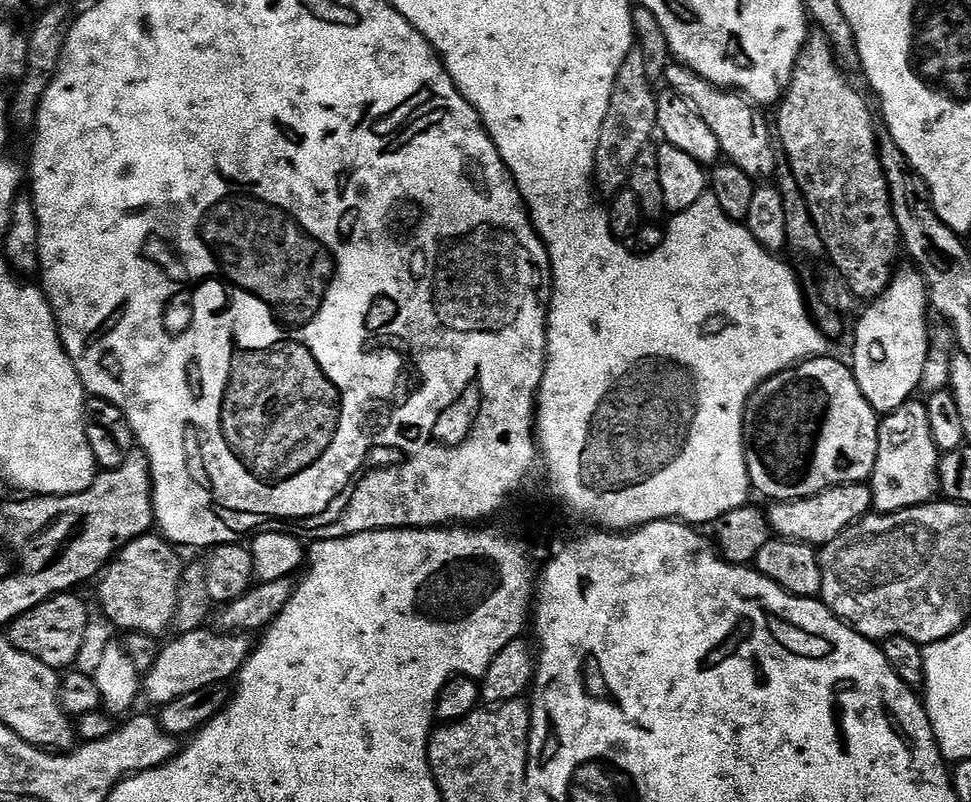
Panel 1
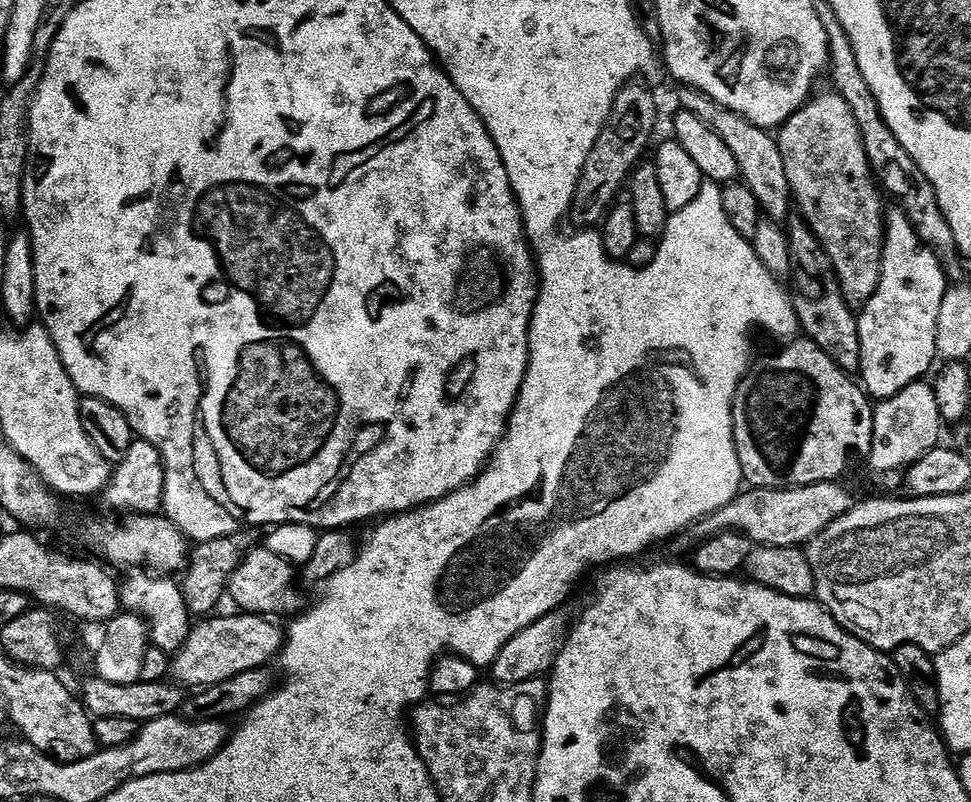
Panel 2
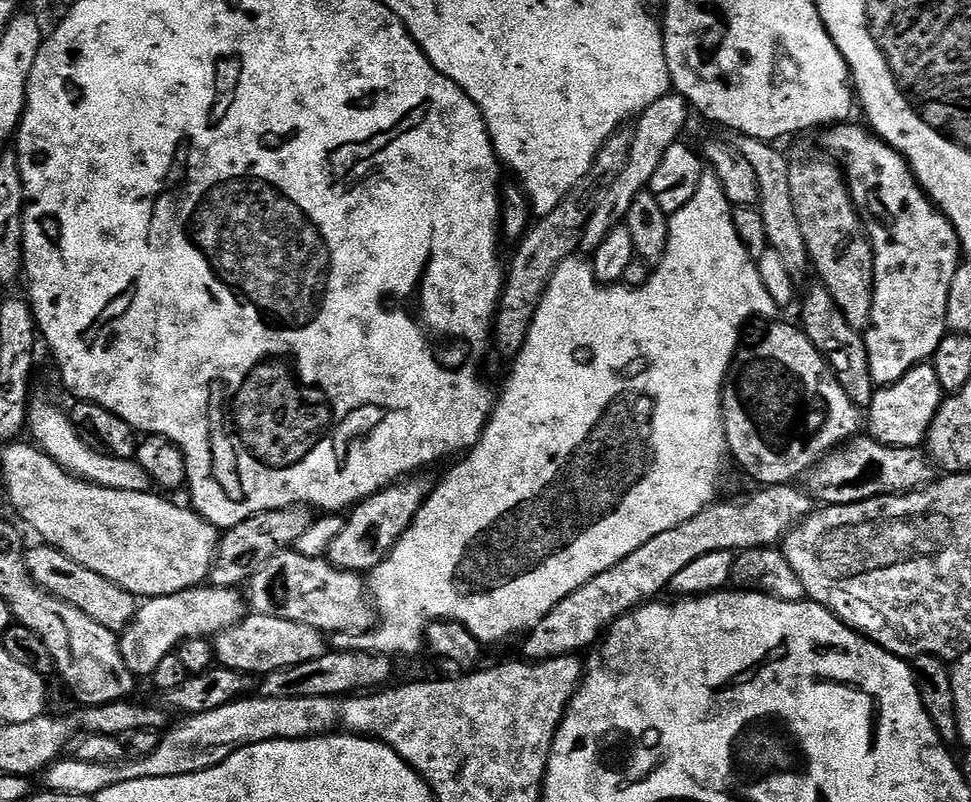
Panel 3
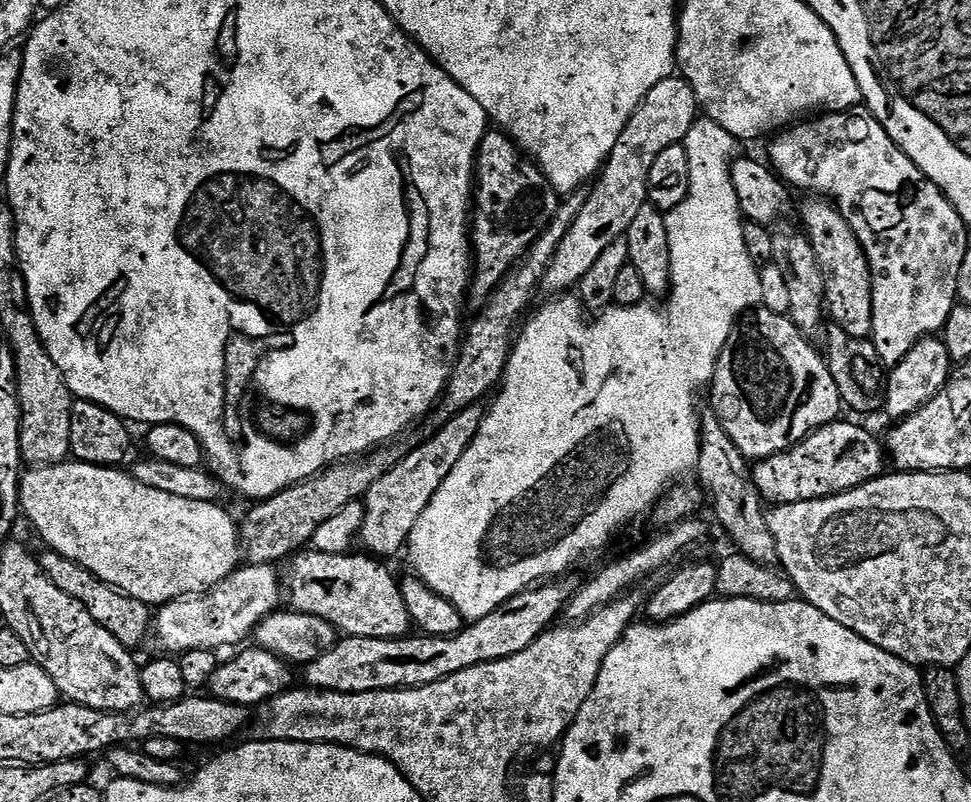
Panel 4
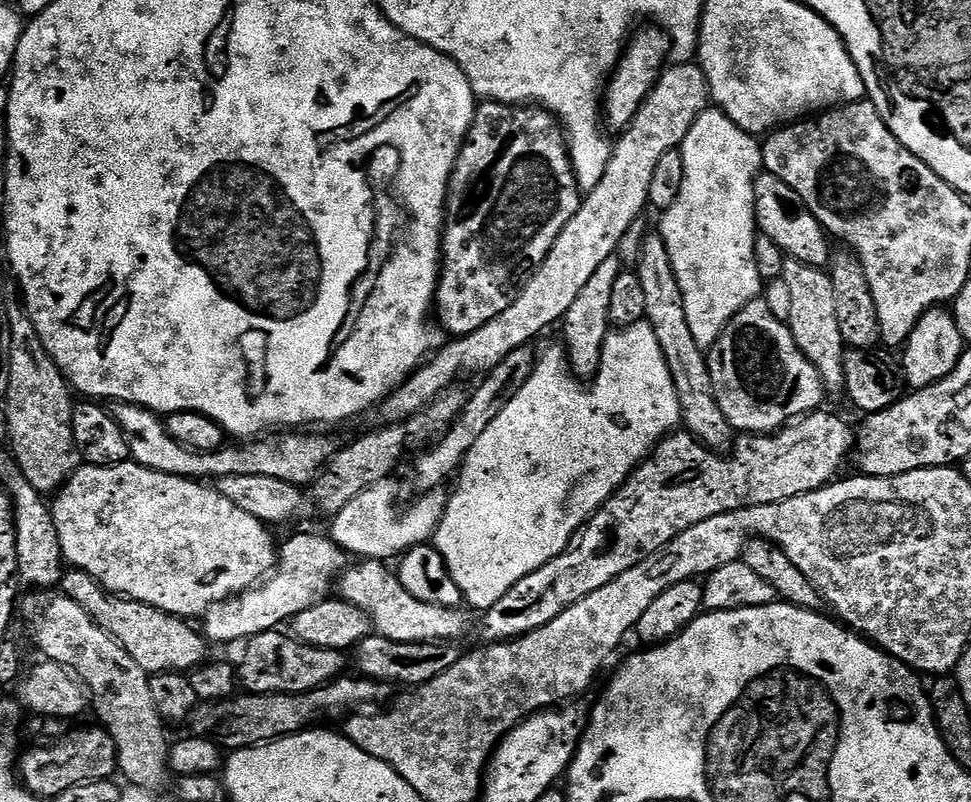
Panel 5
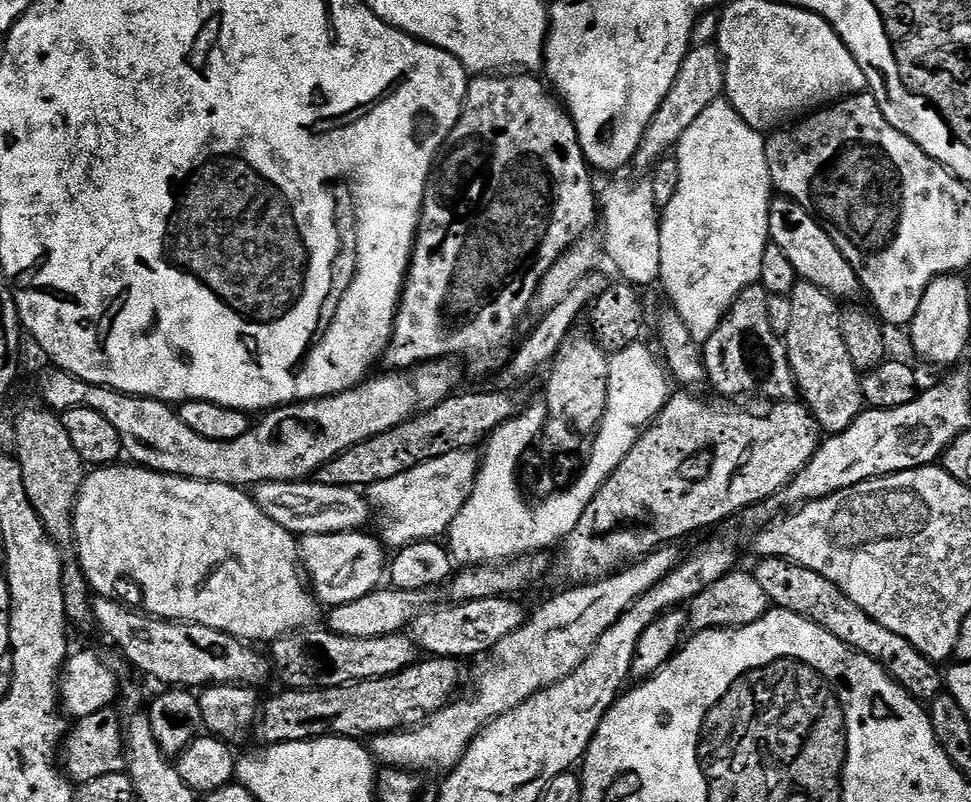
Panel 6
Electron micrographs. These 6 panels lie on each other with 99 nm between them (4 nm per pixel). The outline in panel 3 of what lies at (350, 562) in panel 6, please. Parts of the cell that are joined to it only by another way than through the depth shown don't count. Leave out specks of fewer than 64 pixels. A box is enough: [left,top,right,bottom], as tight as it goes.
[119,586,246,677]

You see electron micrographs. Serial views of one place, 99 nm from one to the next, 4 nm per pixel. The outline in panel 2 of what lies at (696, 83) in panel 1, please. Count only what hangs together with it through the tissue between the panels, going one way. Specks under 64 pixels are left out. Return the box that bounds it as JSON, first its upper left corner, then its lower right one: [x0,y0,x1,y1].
[679,87,794,225]

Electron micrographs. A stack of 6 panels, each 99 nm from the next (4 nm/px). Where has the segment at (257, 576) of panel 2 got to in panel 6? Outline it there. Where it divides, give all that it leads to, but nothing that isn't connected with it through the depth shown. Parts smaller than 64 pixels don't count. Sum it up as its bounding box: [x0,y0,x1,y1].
[410,596,526,658]

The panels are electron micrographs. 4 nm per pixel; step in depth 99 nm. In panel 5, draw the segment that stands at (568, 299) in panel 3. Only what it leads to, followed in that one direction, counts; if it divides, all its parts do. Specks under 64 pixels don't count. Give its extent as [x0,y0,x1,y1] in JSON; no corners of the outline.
[434,110,762,610]

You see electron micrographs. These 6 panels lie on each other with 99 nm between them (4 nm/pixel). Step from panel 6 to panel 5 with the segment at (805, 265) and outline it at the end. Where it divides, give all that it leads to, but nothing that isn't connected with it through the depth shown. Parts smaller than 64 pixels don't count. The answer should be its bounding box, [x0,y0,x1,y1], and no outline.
[754,172,834,269]

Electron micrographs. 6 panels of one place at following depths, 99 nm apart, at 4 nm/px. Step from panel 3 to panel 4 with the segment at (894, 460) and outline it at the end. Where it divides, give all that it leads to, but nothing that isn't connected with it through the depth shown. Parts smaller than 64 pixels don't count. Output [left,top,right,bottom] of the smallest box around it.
[752,418,886,505]

